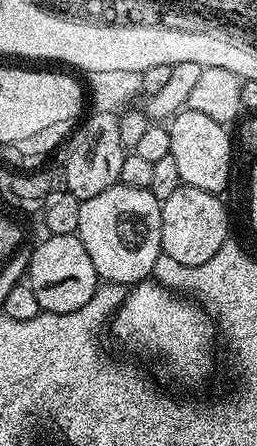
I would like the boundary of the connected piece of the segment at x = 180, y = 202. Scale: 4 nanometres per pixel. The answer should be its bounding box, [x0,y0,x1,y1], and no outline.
[161,185,230,265]

